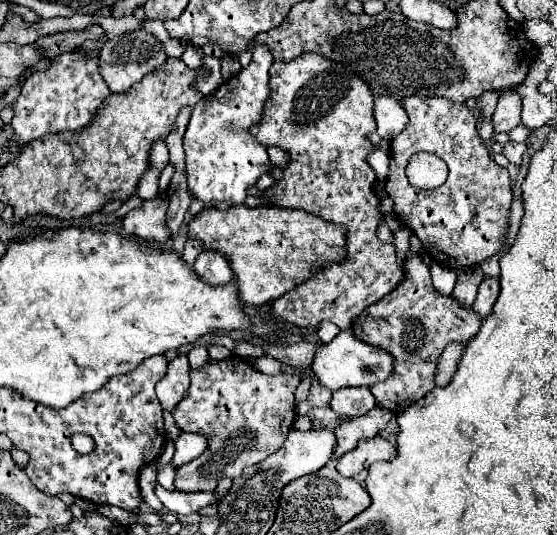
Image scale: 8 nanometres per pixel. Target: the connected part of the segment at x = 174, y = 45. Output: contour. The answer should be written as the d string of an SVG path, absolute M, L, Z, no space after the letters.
M170 38L164 43L164 49L169 57L180 58L187 44L182 44L180 40Z

